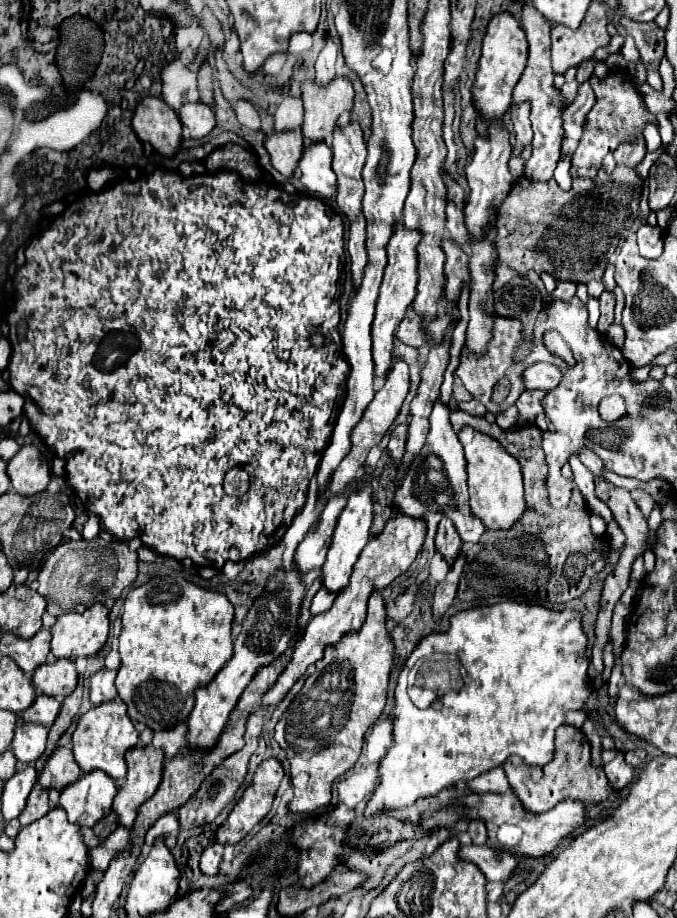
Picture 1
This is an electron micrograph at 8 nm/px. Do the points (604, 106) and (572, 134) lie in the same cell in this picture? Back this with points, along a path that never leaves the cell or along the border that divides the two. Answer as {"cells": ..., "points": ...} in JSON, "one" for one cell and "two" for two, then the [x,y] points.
{"cells":"two","points":[[571,155],[573,155],[573,153],[576,151],[576,148],[578,147],[580,140],[582,139],[583,128]]}

